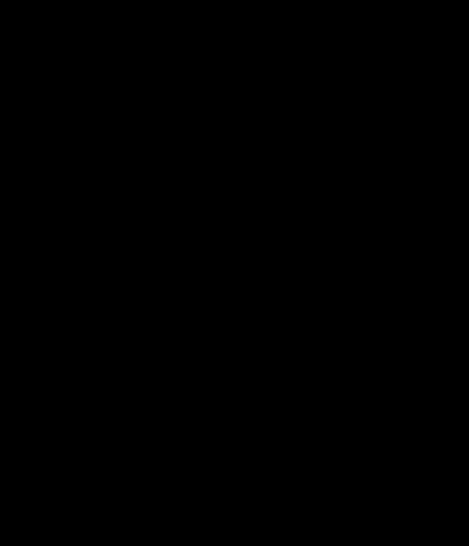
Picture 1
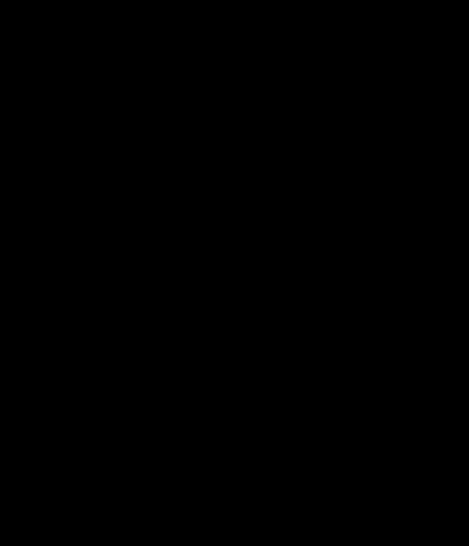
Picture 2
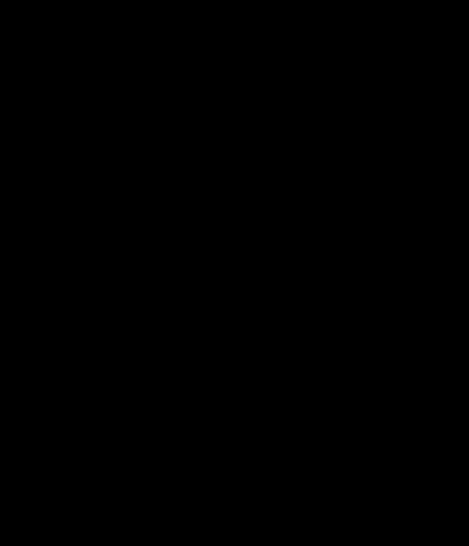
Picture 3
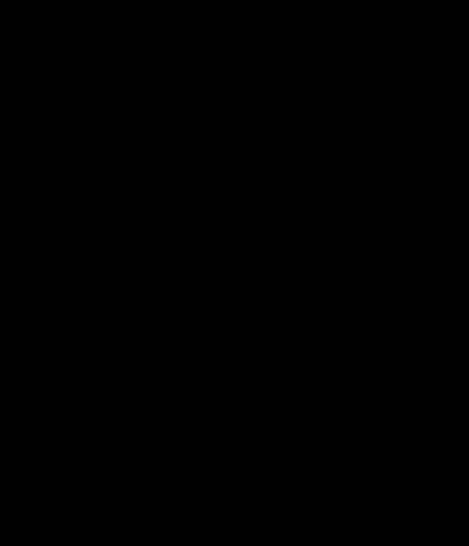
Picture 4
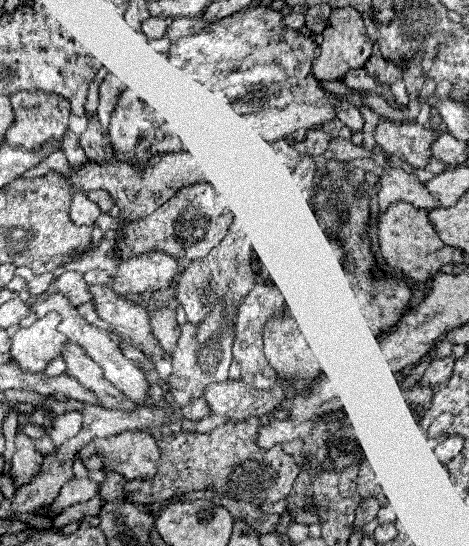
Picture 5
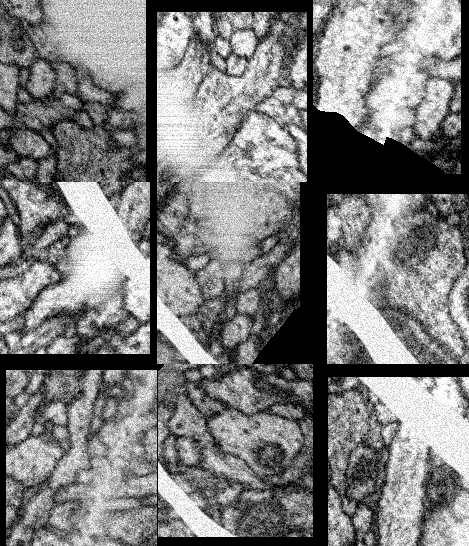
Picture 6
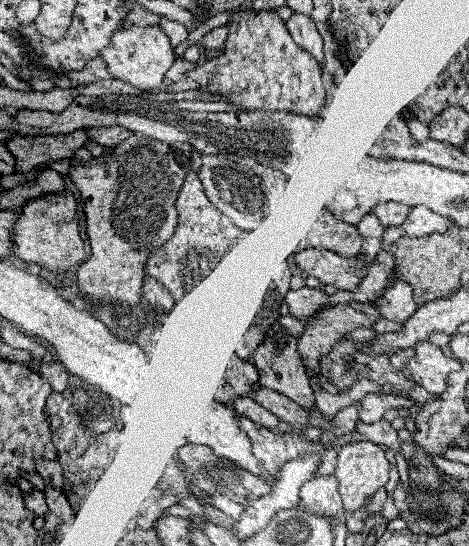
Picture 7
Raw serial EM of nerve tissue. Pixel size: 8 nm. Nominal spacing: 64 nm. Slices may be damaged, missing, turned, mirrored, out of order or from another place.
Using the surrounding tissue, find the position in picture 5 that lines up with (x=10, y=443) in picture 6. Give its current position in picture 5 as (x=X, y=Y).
(x=134, y=490)

